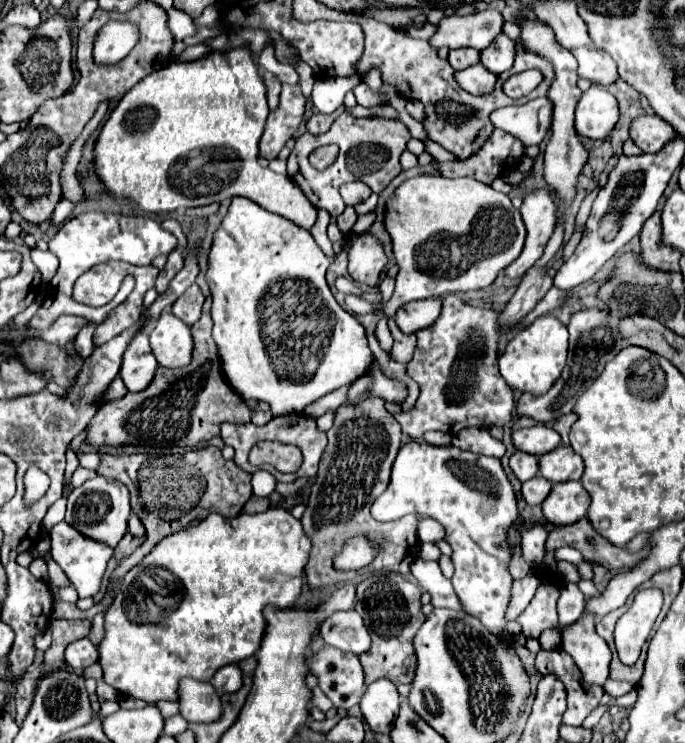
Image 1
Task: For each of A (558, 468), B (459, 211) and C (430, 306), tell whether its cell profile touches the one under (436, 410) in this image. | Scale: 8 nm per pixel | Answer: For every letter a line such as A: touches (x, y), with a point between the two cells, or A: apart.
A: apart
B: touches (449, 294)
C: touches (435, 320)

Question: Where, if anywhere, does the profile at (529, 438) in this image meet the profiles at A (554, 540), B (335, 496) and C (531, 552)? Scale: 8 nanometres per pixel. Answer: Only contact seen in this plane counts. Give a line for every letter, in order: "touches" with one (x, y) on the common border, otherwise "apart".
A: apart
B: apart
C: apart

